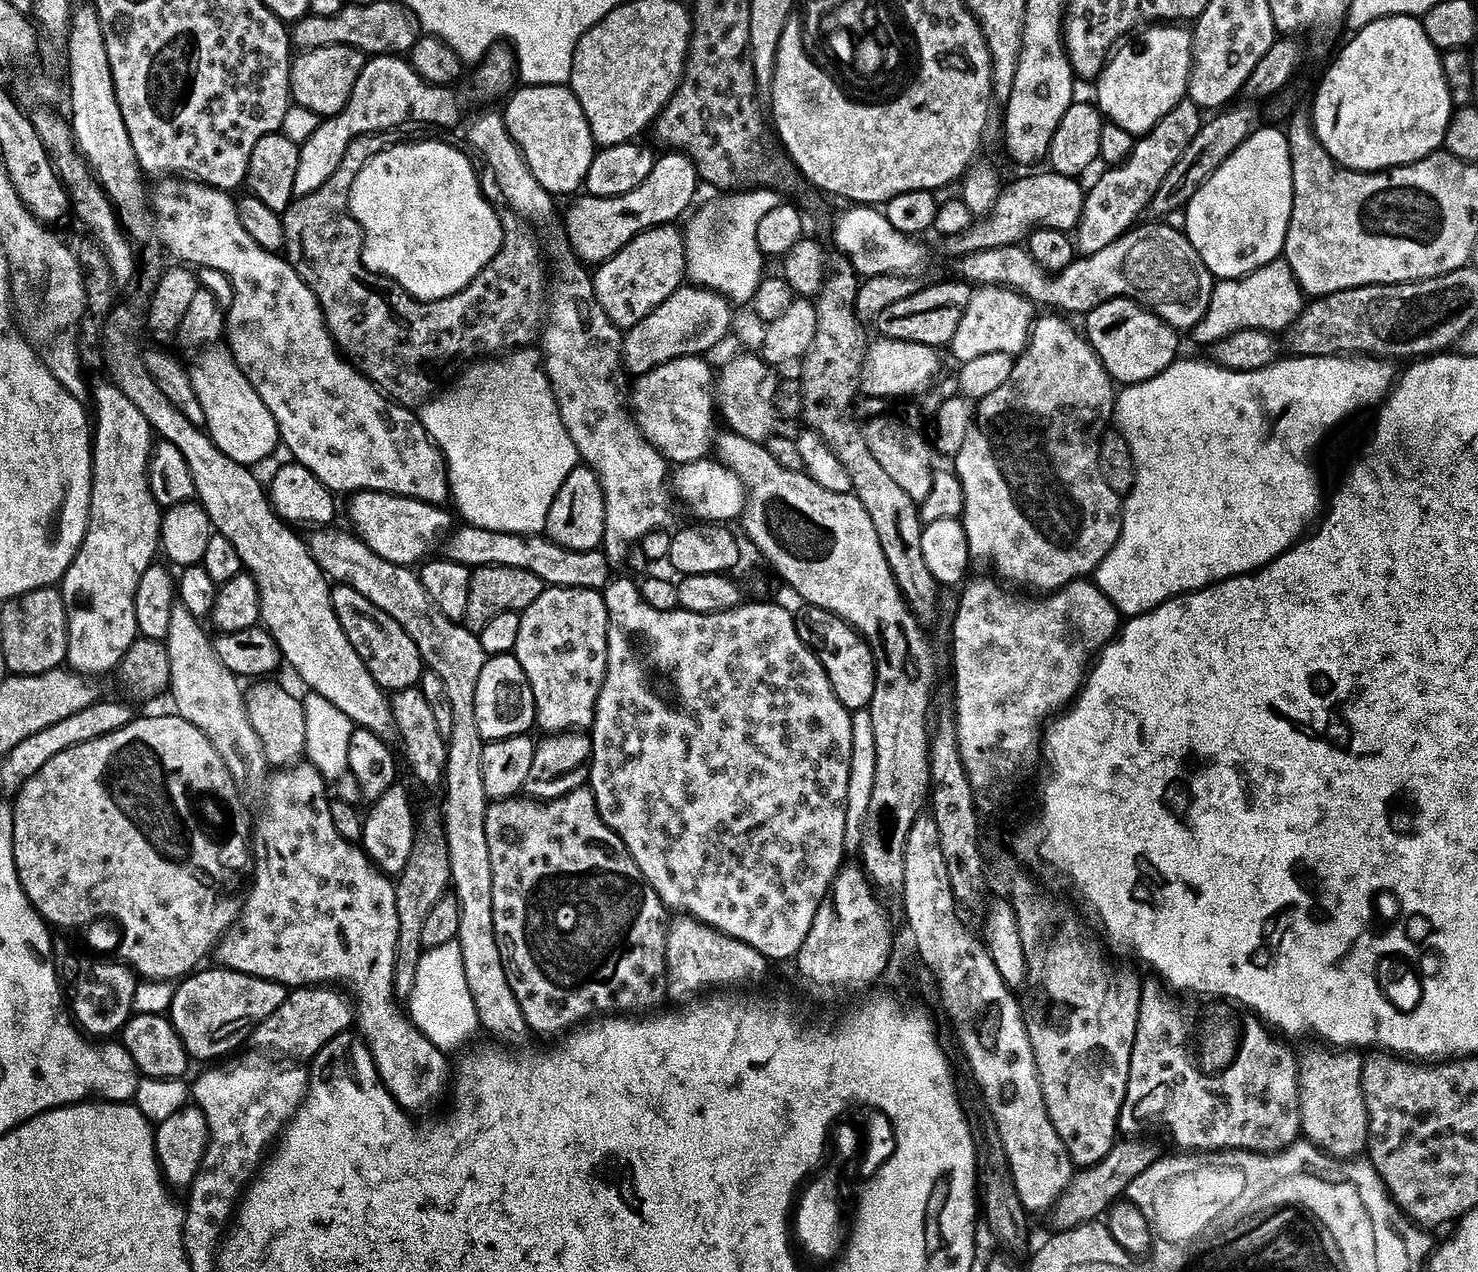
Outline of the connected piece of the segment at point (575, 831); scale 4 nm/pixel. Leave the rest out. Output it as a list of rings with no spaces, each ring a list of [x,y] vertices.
[[[576,786],[572,792],[565,794],[564,797],[561,797],[558,800],[552,800],[548,803],[537,802],[529,798],[517,798],[515,800],[502,800],[489,803],[488,813],[486,814],[486,843],[490,845],[490,866],[492,867],[492,877],[494,878],[494,934],[496,935],[498,950],[500,951],[500,957],[502,958],[504,969],[506,970],[506,978],[510,982],[510,990],[514,990],[514,998],[518,998],[518,1006],[524,1012],[526,1022],[533,1033],[564,1031],[564,1033],[567,1033],[569,1030],[575,1029],[577,1026],[591,1021],[593,1017],[595,1017],[592,1016],[595,1012],[604,1012],[600,1014],[644,1014],[649,1010],[656,1010],[661,1007],[659,1004],[662,1003],[663,1000],[666,1000],[666,997],[668,996],[666,950],[669,929],[666,927],[666,919],[664,920],[666,909],[654,889],[645,884],[642,870],[638,870],[638,862],[634,862],[634,858],[630,854],[630,850],[627,846],[622,842],[622,838],[618,838],[618,834],[614,834],[614,830],[610,830],[610,826],[606,826],[606,822],[601,818],[591,787],[584,786],[584,788],[582,788],[582,786]]]

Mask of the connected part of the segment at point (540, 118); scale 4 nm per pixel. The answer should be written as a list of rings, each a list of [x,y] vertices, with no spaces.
[[[563,84],[520,86],[507,100],[508,109],[502,112],[504,121],[534,178],[554,198],[579,193],[584,188],[586,174],[590,174],[590,162],[594,162],[598,145],[571,87]]]

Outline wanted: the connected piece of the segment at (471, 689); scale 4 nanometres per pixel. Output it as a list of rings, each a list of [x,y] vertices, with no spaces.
[[[316,530],[311,537],[307,537],[306,543],[308,549],[312,551],[314,562],[318,562],[318,566],[323,570],[325,576],[333,585],[341,588],[349,588],[350,590],[358,590],[358,594],[362,594],[362,598],[366,598],[366,602],[374,602],[374,606],[378,606],[378,610],[386,610],[386,614],[390,614],[390,618],[394,618],[394,622],[398,622],[398,626],[402,626],[402,630],[406,630],[406,634],[410,634],[410,638],[414,638],[414,646],[418,646],[420,657],[424,659],[427,671],[438,674],[438,678],[442,678],[442,682],[446,686],[446,694],[450,694],[450,710],[454,710],[454,726],[450,730],[448,736],[462,736],[462,730],[478,730],[478,714],[476,713],[476,695],[478,694],[478,677],[482,674],[482,666],[488,661],[489,656],[482,650],[482,642],[479,635],[472,632],[469,628],[465,628],[463,623],[446,618],[438,610],[438,606],[434,606],[434,602],[430,598],[430,594],[426,594],[426,586],[422,586],[419,575],[411,567],[404,567],[402,565],[395,565],[394,562],[388,562],[385,558],[380,558],[378,554],[370,548],[370,546],[363,543],[359,536],[346,532],[332,532],[336,530]]]

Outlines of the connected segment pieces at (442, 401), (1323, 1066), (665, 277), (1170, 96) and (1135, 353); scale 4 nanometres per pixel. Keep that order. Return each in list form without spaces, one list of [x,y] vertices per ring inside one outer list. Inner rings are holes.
[[[524,350],[500,362],[505,362],[505,364],[497,363],[495,365],[497,368],[477,388],[468,388],[465,392],[452,390],[423,405],[422,419],[424,421],[424,428],[431,436],[432,443],[440,447],[440,452],[444,455],[444,461],[448,464],[448,487],[451,497],[454,499],[454,504],[456,500],[457,510],[468,519],[465,521],[473,528],[481,528],[491,532],[518,534],[519,536],[541,535],[547,529],[550,506],[554,506],[554,498],[558,494],[558,490],[562,490],[562,482],[566,482],[566,478],[570,478],[570,474],[581,463],[580,452],[576,448],[574,438],[568,433],[566,416],[562,411],[562,400],[560,404],[555,390],[552,389],[552,380],[548,377],[547,370],[540,368],[539,358],[531,356],[532,354],[531,351]]]
[[[1356,1050],[1312,1052],[1300,1060],[1300,1113],[1302,1132],[1313,1149],[1329,1152],[1340,1162],[1354,1161],[1365,1155],[1368,1147],[1368,1111],[1362,1086],[1365,1057]]]
[[[665,226],[643,232],[617,256],[599,265],[592,276],[592,285],[602,310],[606,310],[617,328],[630,330],[638,326],[642,318],[650,318],[666,298],[685,287],[687,275],[688,255],[683,231],[676,226]]]
[[[1172,22],[1149,28],[1152,29],[1142,33],[1140,40],[1133,44],[1121,43],[1109,55],[1108,63],[1100,72],[1100,79],[1094,84],[1095,99],[1101,113],[1111,123],[1113,120],[1122,131],[1129,132],[1132,138],[1139,138],[1154,130],[1154,126],[1158,126],[1158,122],[1162,122],[1170,110],[1185,103],[1192,77],[1193,33],[1184,29],[1187,27]]]
[[[1118,299],[1106,302],[1100,308],[1087,313],[1086,320],[1088,340],[1117,385],[1131,386],[1158,378],[1158,374],[1165,372],[1178,359],[1177,330],[1165,324],[1151,309],[1137,301]]]

